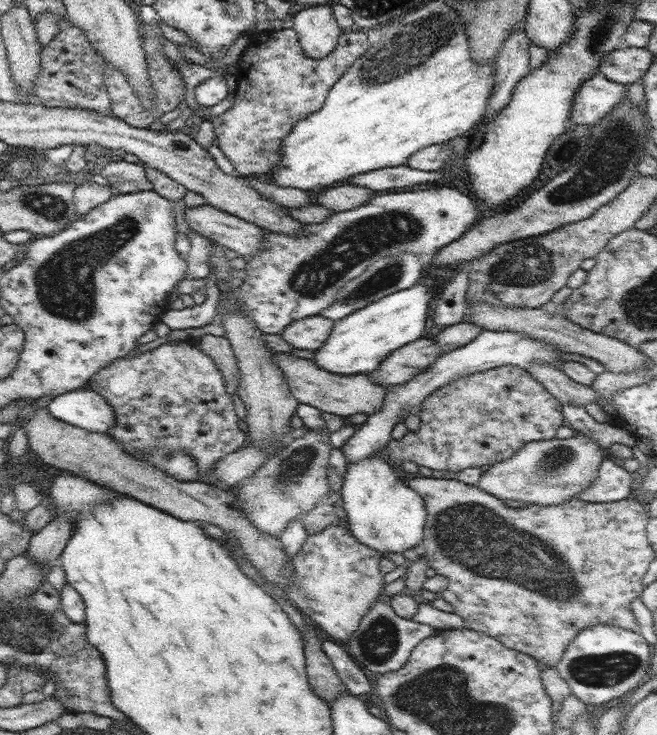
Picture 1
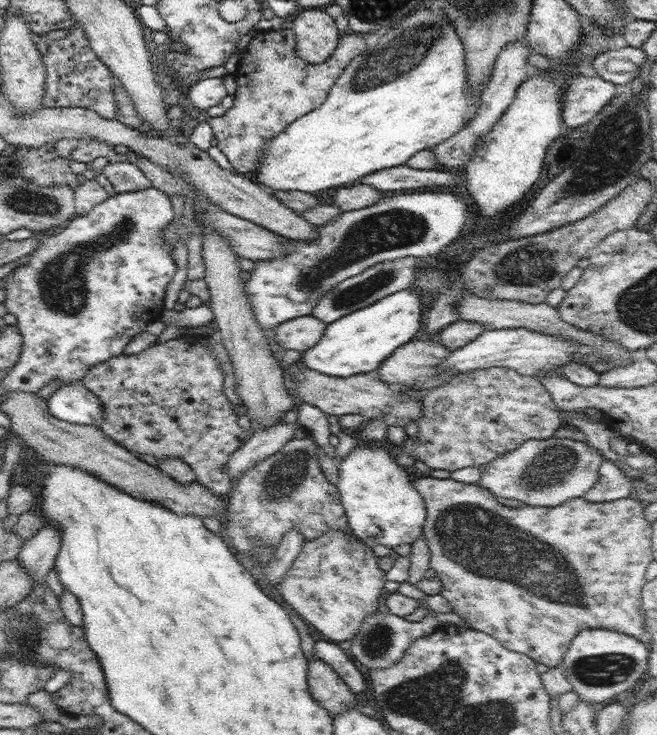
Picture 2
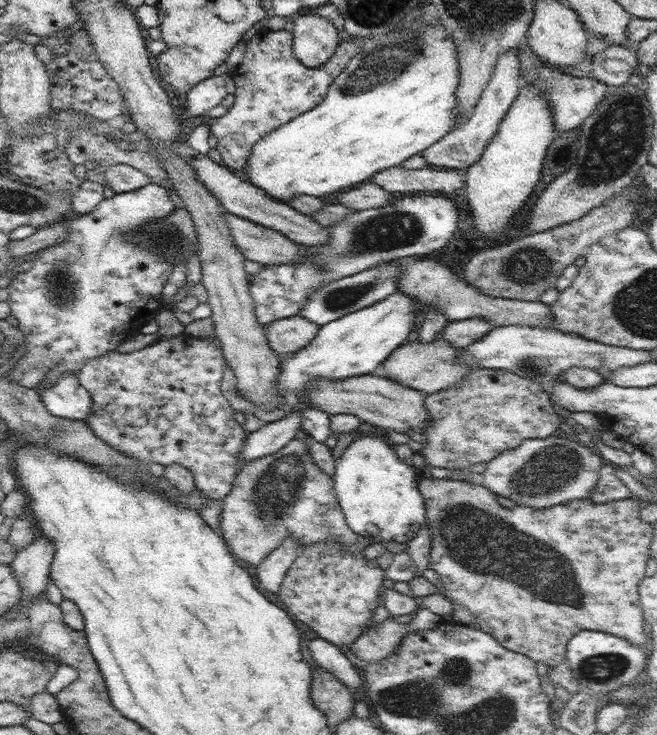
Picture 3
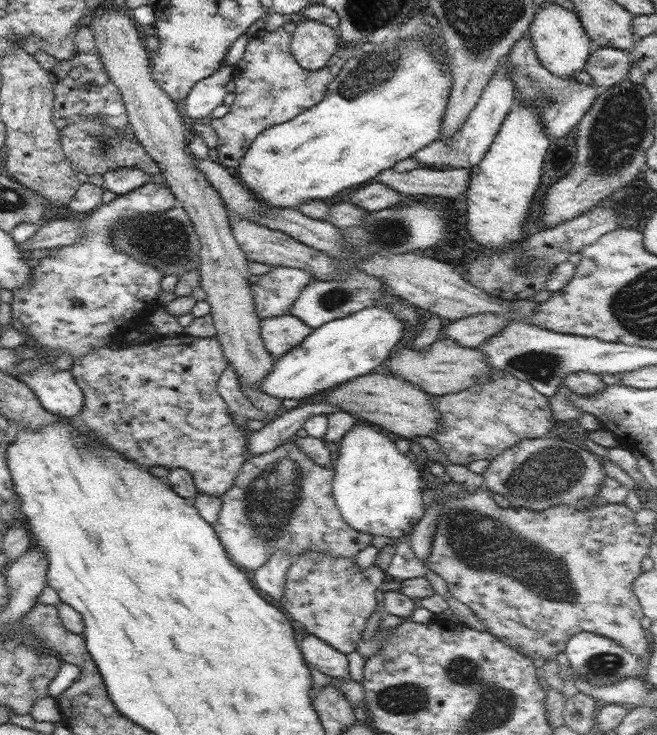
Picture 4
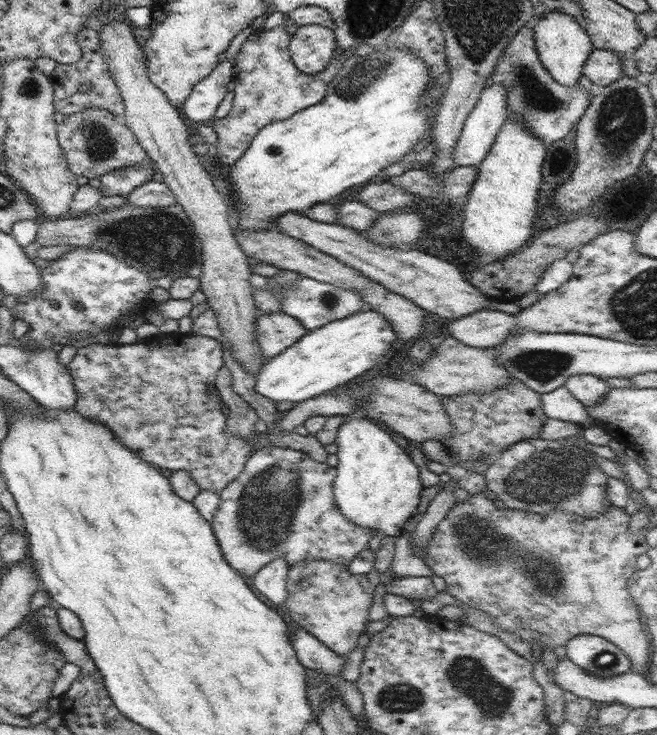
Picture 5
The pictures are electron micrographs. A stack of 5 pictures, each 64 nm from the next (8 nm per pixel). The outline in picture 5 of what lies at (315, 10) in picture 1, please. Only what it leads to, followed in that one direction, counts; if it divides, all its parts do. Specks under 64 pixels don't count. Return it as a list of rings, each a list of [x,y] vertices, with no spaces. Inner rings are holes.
[[[319,24],[299,26],[291,36],[289,52],[296,68],[304,74],[322,72],[337,48],[335,31]]]

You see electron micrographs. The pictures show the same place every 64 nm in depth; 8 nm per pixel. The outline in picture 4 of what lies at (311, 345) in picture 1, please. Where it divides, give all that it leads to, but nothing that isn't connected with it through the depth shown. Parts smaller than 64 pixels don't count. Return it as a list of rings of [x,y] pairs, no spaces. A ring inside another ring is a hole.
[[[288,313],[262,319],[260,336],[270,356],[277,360],[294,347],[298,347],[312,331],[303,320]]]

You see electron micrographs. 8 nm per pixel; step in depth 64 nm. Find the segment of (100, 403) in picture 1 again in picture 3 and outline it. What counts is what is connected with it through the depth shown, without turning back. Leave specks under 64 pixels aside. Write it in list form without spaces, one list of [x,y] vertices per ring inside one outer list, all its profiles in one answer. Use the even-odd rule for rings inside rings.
[[[62,374],[49,388],[42,390],[42,386],[44,386],[44,379],[42,379],[40,385],[38,385],[38,392],[40,392],[42,402],[44,402],[50,414],[77,421],[86,420],[86,417],[90,415],[90,411],[92,411],[90,410],[90,407],[92,407],[92,396],[90,396],[90,392],[79,383],[77,376]]]

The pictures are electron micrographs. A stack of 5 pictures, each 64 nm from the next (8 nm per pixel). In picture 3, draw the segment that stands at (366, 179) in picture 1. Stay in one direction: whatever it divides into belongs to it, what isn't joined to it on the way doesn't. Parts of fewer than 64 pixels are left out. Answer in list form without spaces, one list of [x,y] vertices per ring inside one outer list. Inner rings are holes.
[[[433,166],[424,169],[391,167],[378,172],[370,180],[391,193],[440,192],[448,195],[464,188],[466,184],[463,170],[437,170]]]

